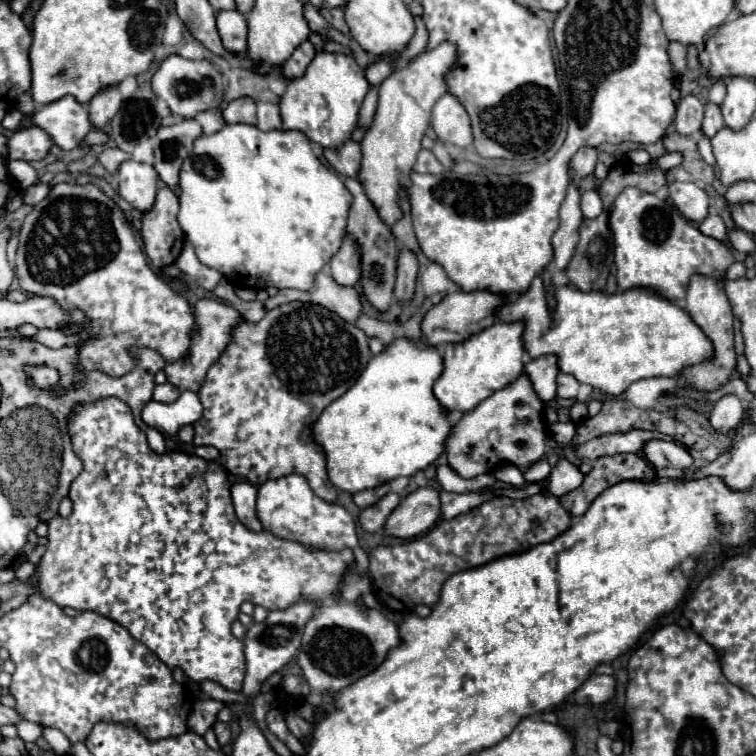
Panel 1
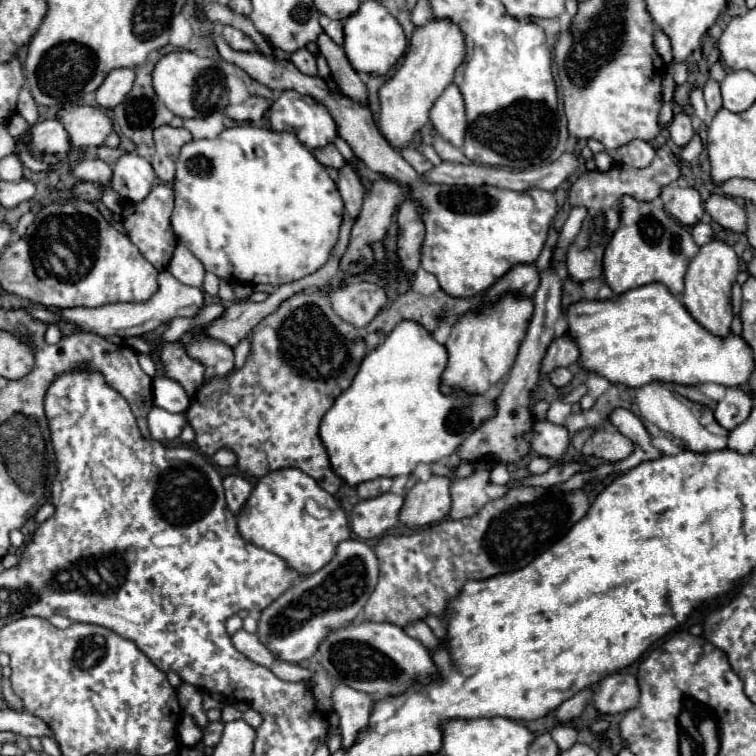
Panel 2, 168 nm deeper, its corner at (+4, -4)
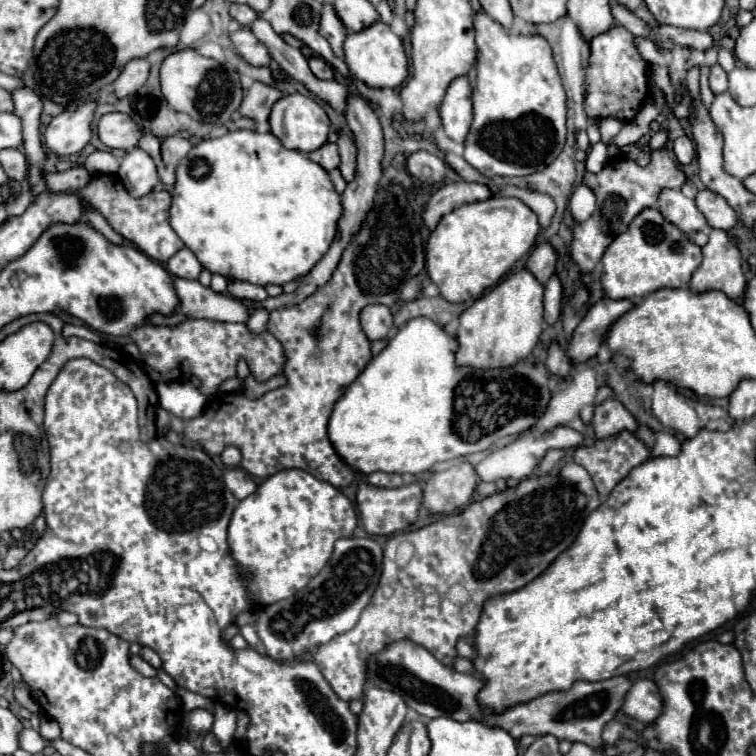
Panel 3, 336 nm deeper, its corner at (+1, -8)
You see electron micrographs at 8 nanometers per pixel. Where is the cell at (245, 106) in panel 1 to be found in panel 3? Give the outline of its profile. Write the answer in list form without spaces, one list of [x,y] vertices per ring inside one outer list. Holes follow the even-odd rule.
[[[254,83],[252,89],[244,95],[238,113],[242,117],[254,119],[254,121],[268,121],[272,105],[280,97],[282,97],[282,93],[276,87],[270,87],[270,85],[264,85],[264,83]]]

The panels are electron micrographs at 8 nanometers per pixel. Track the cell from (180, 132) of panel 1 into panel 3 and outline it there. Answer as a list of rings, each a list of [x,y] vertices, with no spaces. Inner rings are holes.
[[[170,135],[162,141],[162,161],[166,165],[168,173],[162,173],[160,179],[164,185],[172,187],[176,181],[176,165],[182,161],[182,157],[186,157],[186,153],[192,149],[192,143],[184,137],[178,135]]]

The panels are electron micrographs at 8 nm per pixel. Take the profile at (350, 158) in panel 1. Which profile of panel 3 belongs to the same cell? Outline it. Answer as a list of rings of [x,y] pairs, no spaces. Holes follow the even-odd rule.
[[[326,143],[320,149],[308,153],[308,157],[314,163],[322,165],[326,171],[332,171],[332,169],[336,169],[340,165],[340,155],[338,155],[338,145],[336,143]]]

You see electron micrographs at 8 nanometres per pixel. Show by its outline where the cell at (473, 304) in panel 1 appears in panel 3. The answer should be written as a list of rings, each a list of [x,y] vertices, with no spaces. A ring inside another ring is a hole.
[[[540,243],[528,257],[528,261],[524,263],[524,269],[528,269],[540,283],[546,283],[556,267],[556,251],[552,249],[550,243]]]

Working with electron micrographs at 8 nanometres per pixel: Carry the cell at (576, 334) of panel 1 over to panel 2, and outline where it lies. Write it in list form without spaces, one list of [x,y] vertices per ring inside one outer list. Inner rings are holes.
[[[649,283],[631,289],[609,301],[579,301],[567,311],[569,335],[575,335],[579,343],[579,365],[587,371],[595,371],[607,377],[611,383],[625,383],[629,387],[643,387],[651,381],[679,383],[679,385],[699,385],[699,383],[719,383],[725,387],[745,385],[751,377],[755,363],[753,351],[741,335],[729,331],[727,337],[717,337],[699,325],[685,305],[663,285]]]

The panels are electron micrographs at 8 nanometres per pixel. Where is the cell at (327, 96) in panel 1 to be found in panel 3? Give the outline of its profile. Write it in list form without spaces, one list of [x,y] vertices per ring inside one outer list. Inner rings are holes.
[[[292,93],[292,95],[278,99],[278,103],[274,103],[272,113],[270,113],[270,127],[272,127],[272,133],[282,141],[284,147],[296,149],[302,153],[310,153],[328,141],[330,119],[328,119],[326,111],[312,97]]]

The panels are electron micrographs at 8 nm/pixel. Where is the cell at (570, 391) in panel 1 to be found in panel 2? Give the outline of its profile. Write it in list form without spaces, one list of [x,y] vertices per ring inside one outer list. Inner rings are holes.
[[[557,367],[549,373],[549,379],[555,387],[565,387],[573,379],[573,373],[571,373],[569,367]]]

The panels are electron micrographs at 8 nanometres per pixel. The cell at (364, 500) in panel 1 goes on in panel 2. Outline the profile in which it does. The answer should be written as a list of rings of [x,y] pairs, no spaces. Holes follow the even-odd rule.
[[[373,479],[373,481],[365,481],[365,483],[359,483],[357,485],[357,495],[359,499],[371,499],[371,497],[377,497],[381,491],[379,491],[379,479]]]

